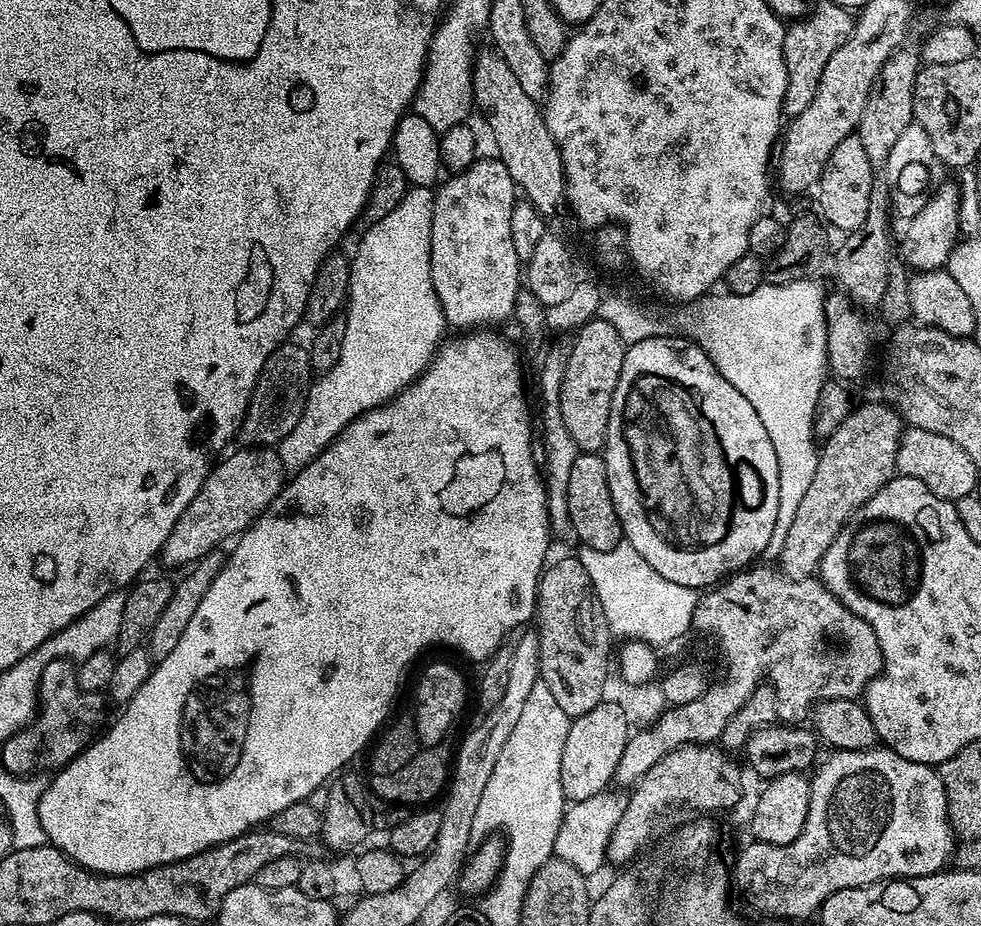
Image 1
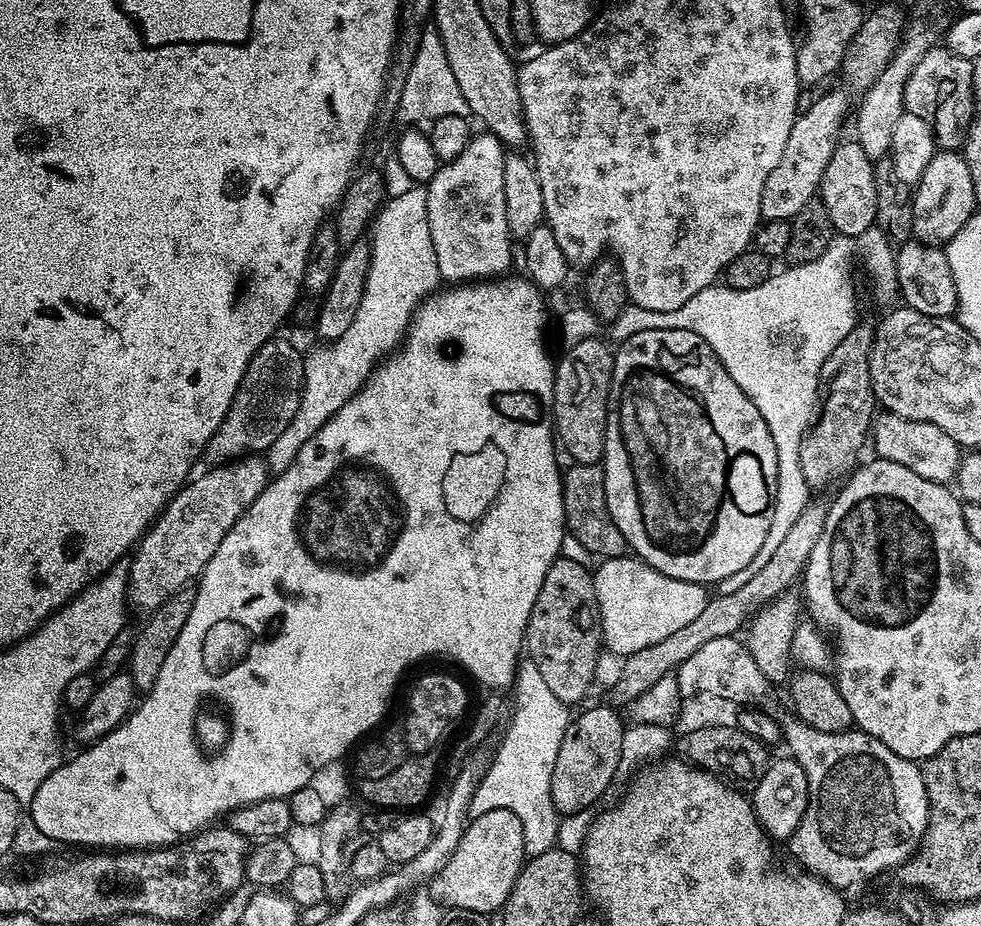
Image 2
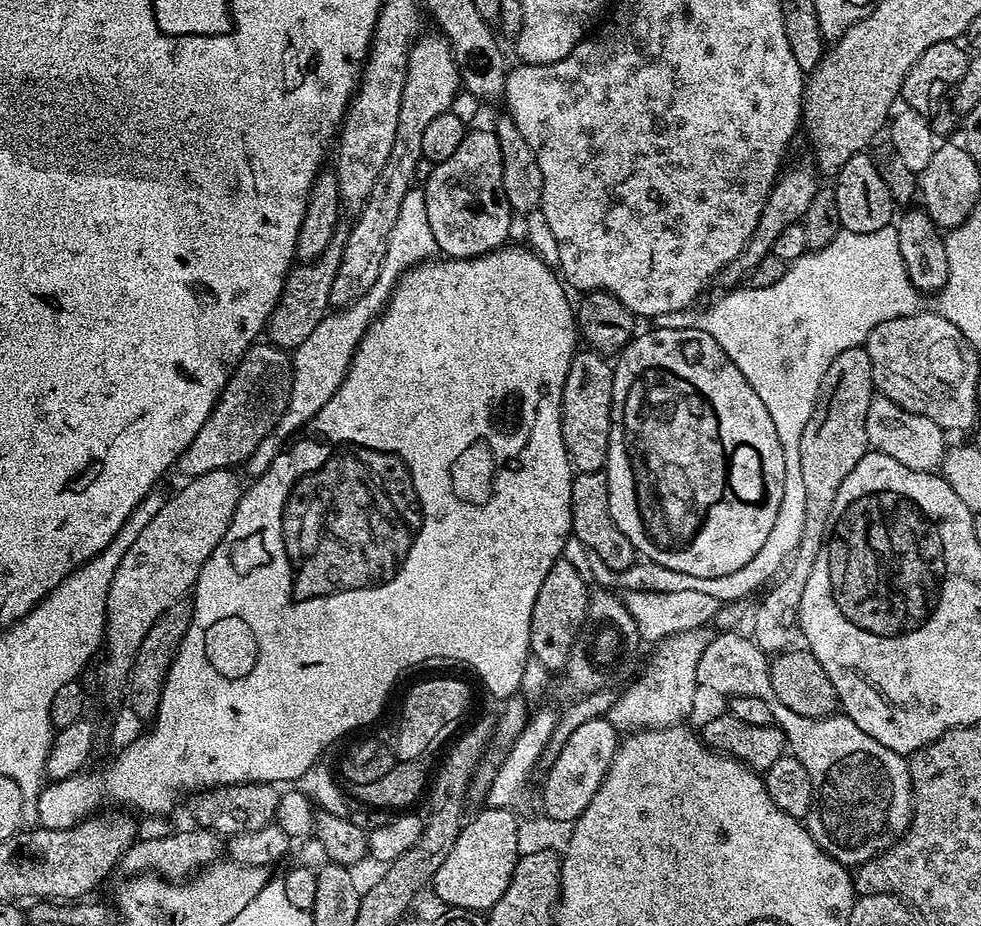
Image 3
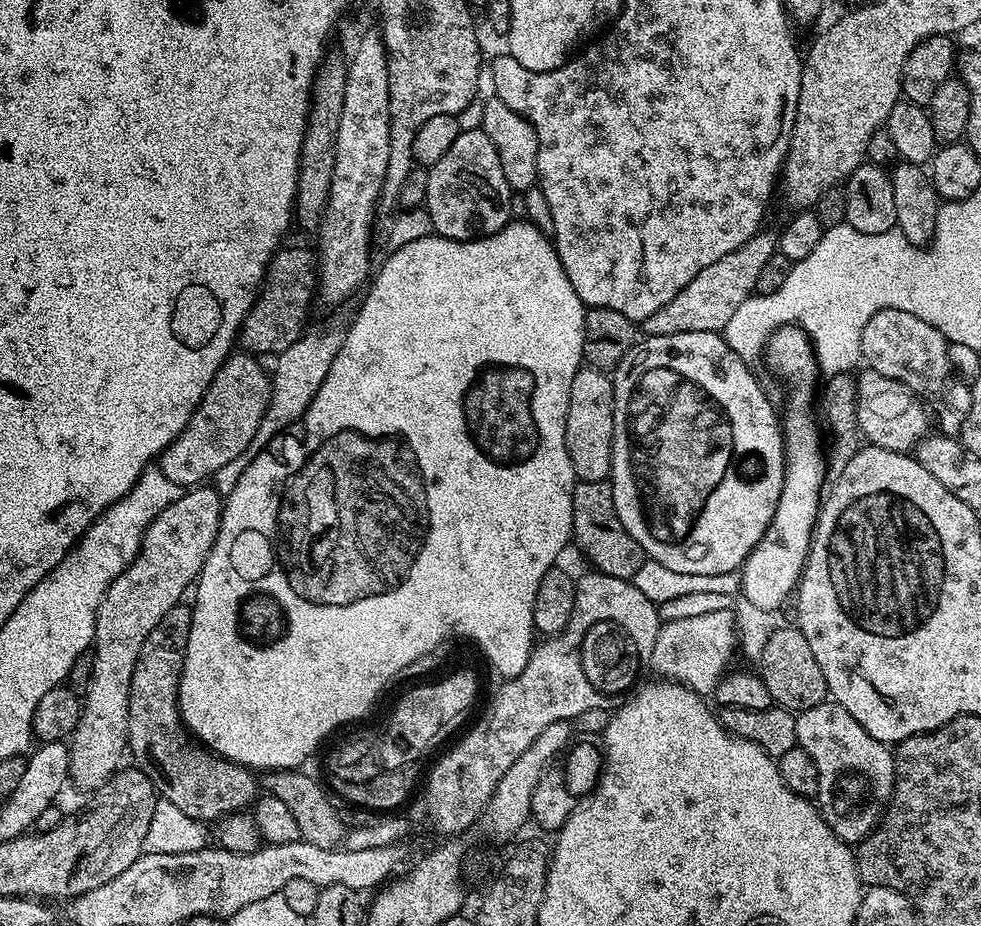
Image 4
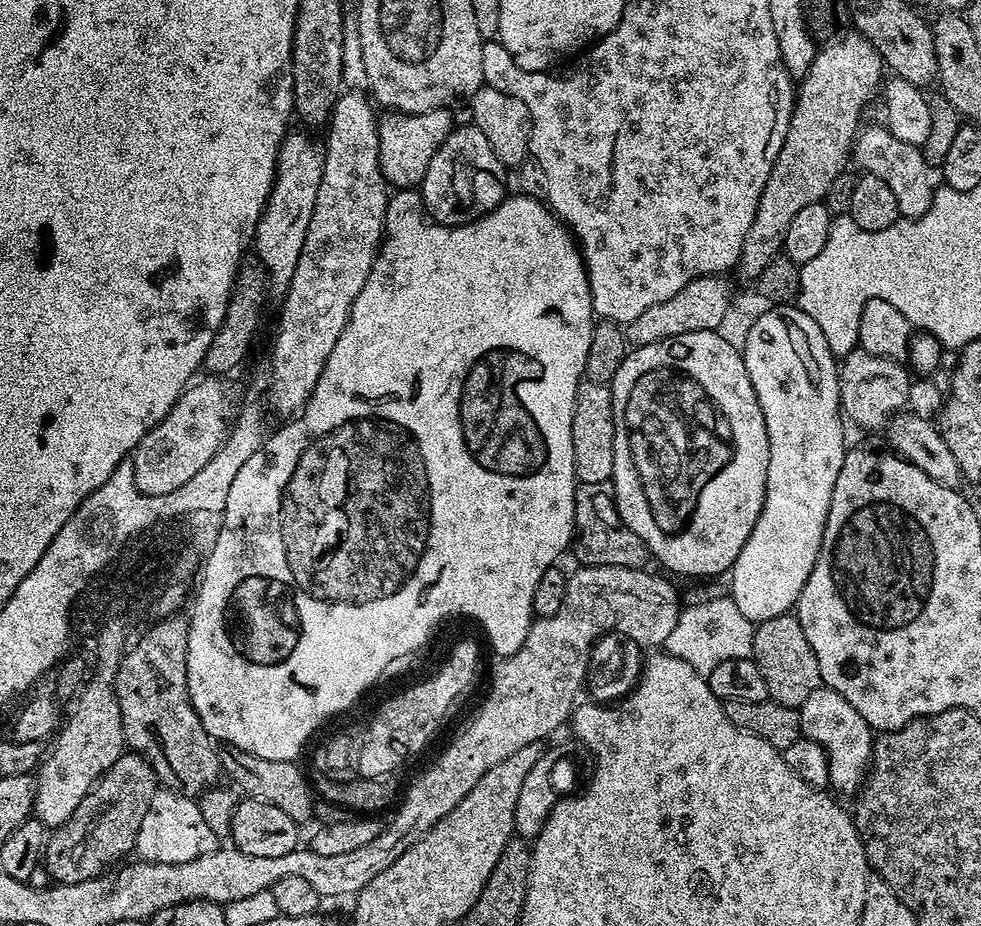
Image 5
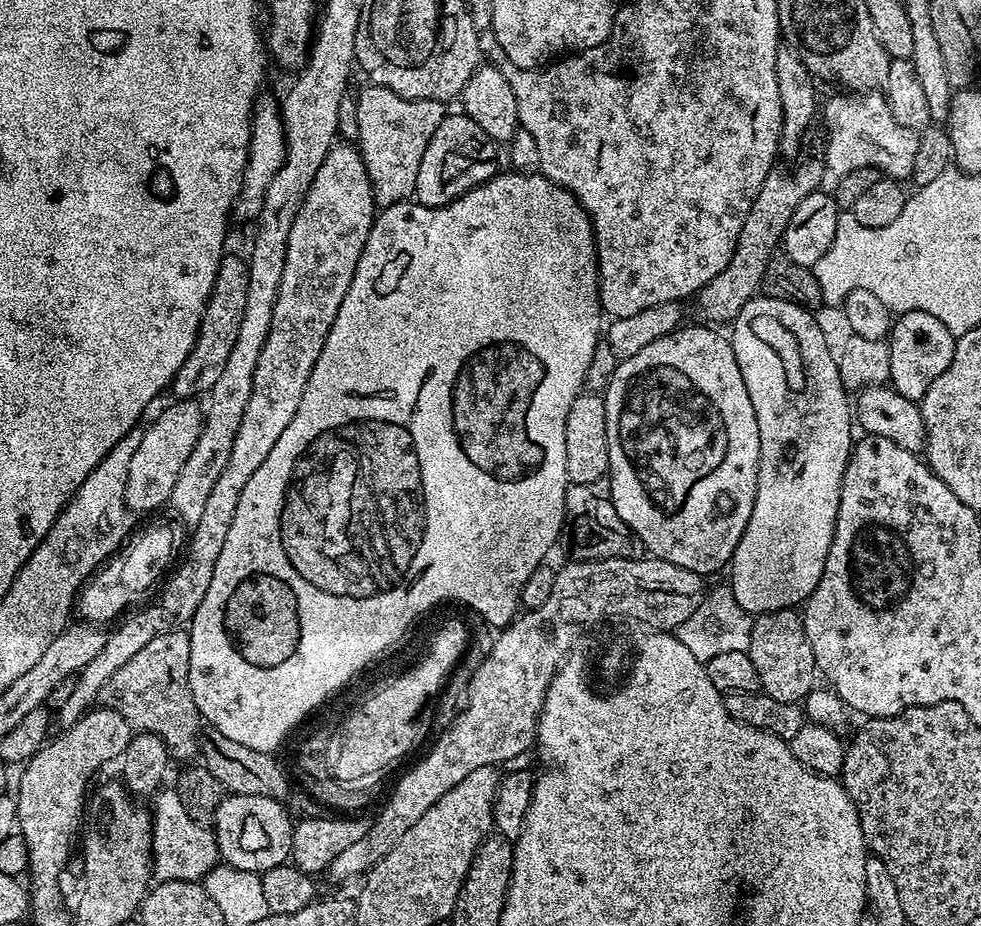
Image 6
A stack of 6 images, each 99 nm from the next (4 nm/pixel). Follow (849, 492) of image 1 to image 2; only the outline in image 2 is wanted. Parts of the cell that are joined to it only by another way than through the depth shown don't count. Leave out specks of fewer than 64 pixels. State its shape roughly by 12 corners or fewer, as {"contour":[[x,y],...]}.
{"contour":[[810,502],[778,551],[694,622],[623,657],[611,703],[631,705],[701,646],[736,636],[804,575],[827,507]]}

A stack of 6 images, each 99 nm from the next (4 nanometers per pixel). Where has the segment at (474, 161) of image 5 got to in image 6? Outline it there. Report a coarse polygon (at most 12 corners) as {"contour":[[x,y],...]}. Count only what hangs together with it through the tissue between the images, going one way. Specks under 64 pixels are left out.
{"contour":[[445,115],[418,165],[415,199],[454,202],[498,172],[469,116]]}

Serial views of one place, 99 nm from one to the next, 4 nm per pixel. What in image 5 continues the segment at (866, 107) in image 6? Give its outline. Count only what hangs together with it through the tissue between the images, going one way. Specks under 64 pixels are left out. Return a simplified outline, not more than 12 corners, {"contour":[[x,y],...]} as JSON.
{"contour":[[865,127],[854,145],[867,175],[882,178],[901,217],[932,205],[928,163],[888,127]]}

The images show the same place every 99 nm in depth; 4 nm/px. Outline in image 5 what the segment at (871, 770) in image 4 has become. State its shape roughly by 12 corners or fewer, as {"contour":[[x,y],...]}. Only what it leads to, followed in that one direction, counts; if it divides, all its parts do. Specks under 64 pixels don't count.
{"contour":[[832,688],[800,709],[831,791],[859,793],[874,729]]}

